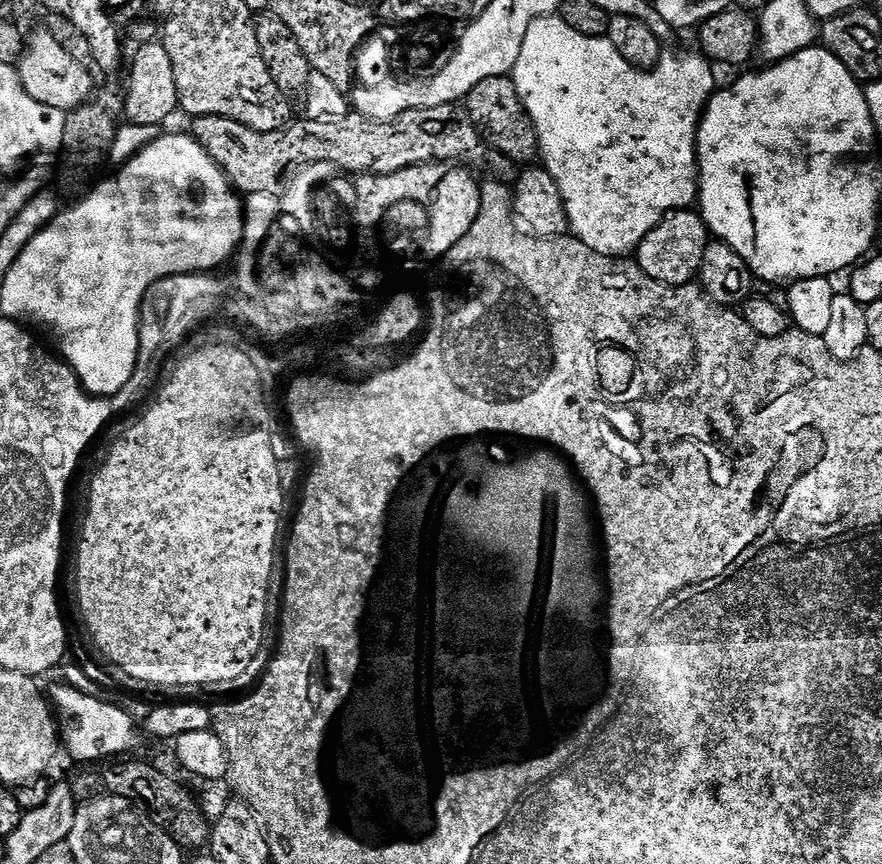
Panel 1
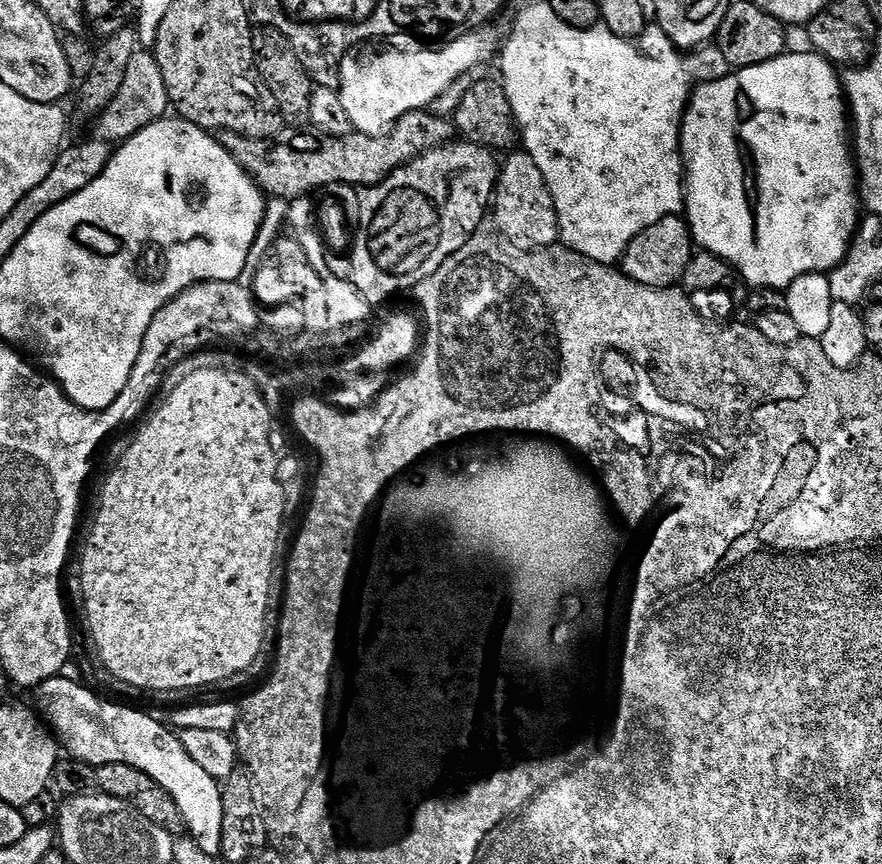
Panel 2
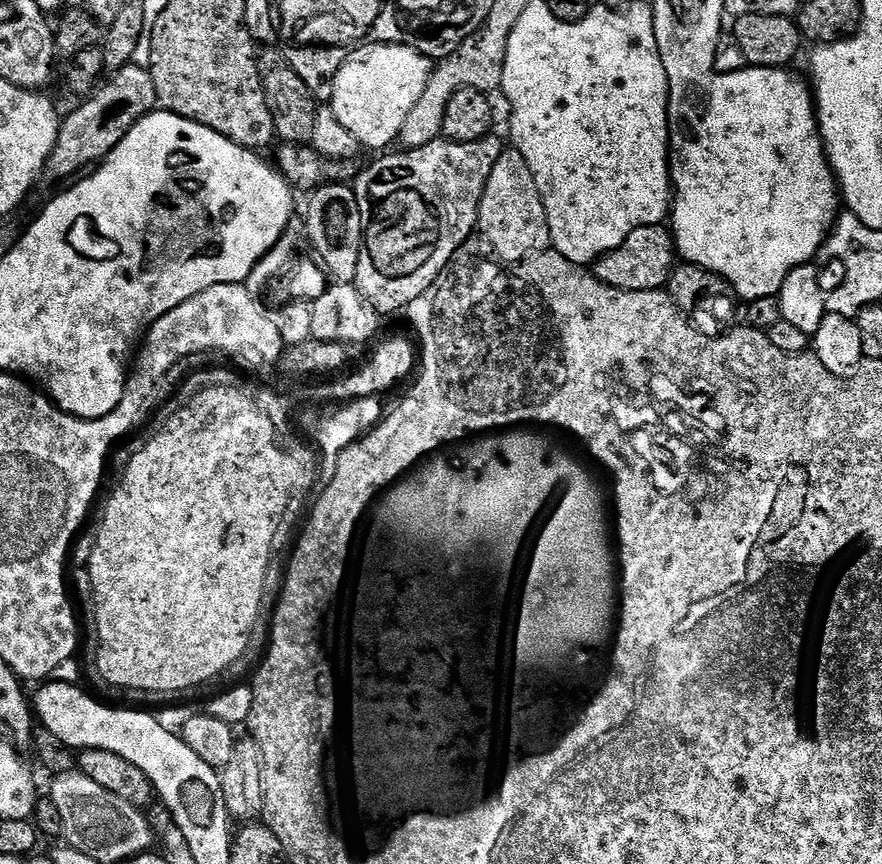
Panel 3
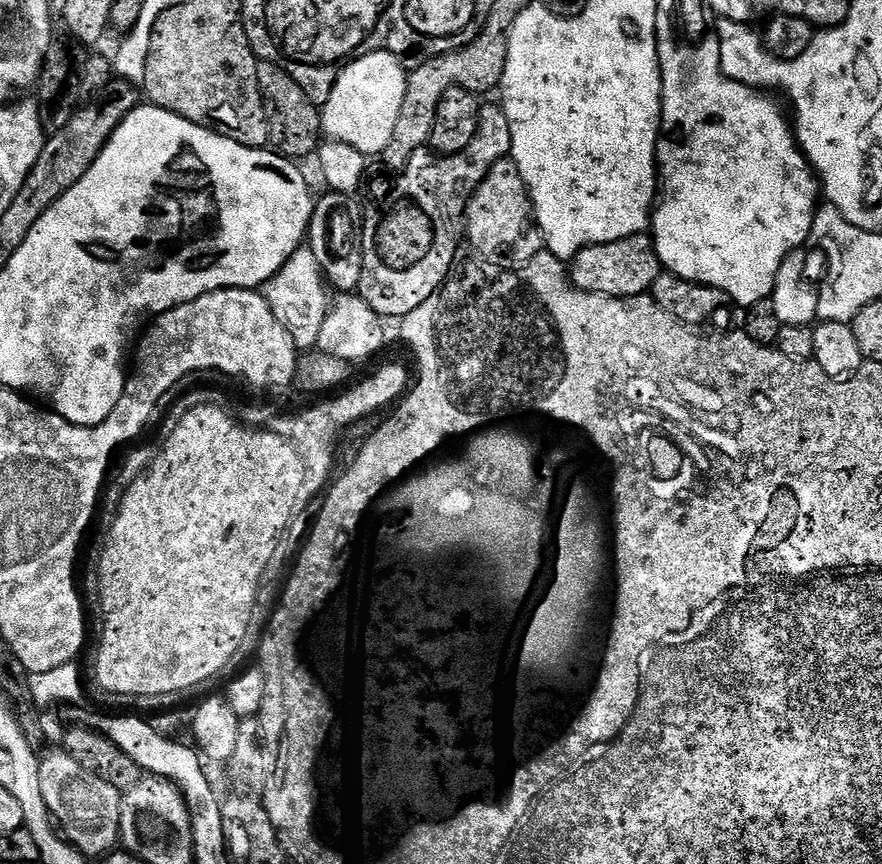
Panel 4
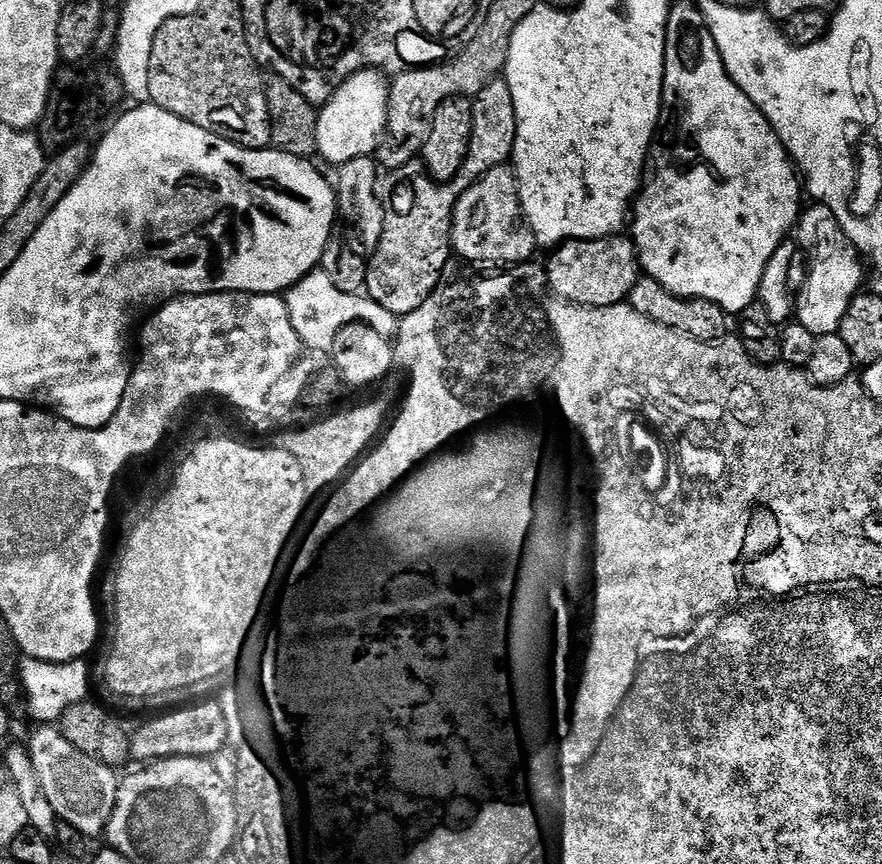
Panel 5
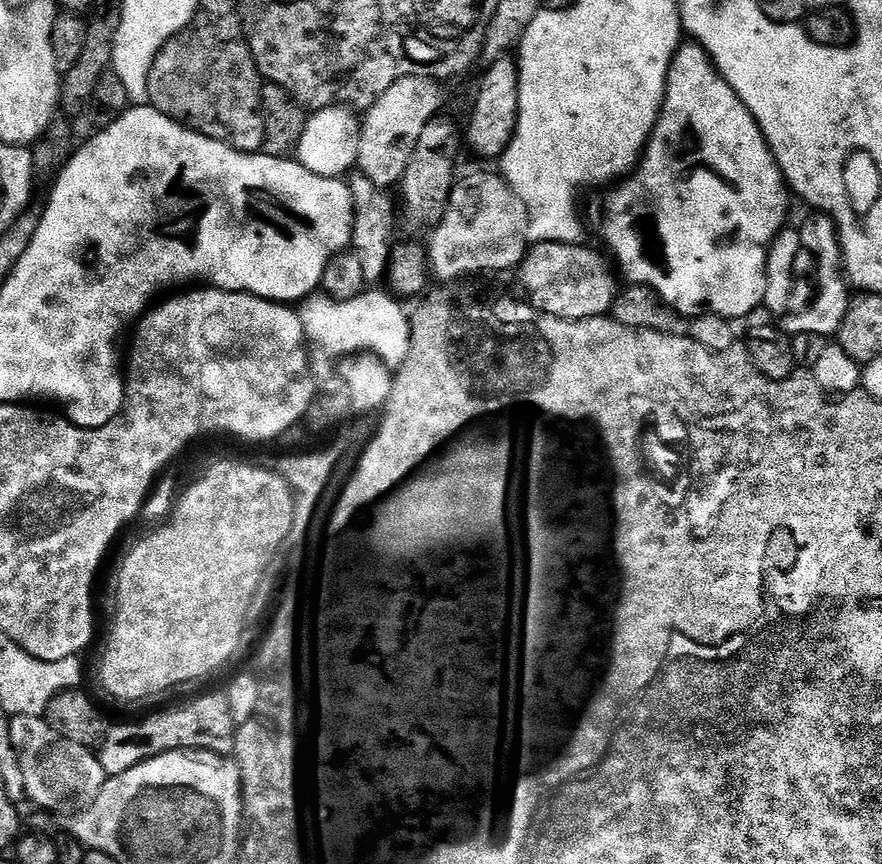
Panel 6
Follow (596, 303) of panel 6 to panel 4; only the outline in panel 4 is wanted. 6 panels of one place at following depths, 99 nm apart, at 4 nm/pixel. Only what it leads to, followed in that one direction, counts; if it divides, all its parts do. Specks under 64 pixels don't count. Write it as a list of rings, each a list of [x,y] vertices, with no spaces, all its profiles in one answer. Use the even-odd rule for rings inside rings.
[[[648,234],[583,248],[570,262],[573,287],[603,296],[642,296],[651,293],[652,283],[659,278],[661,271],[660,259]]]

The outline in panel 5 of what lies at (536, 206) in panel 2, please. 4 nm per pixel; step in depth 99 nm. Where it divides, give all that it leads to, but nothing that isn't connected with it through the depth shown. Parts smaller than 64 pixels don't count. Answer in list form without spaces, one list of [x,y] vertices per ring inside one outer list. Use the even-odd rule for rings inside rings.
[[[511,167],[490,170],[458,198],[452,215],[452,250],[461,261],[472,266],[527,264],[533,259],[532,251],[537,251],[537,248],[536,239],[532,237],[524,218],[520,205],[520,187]]]

